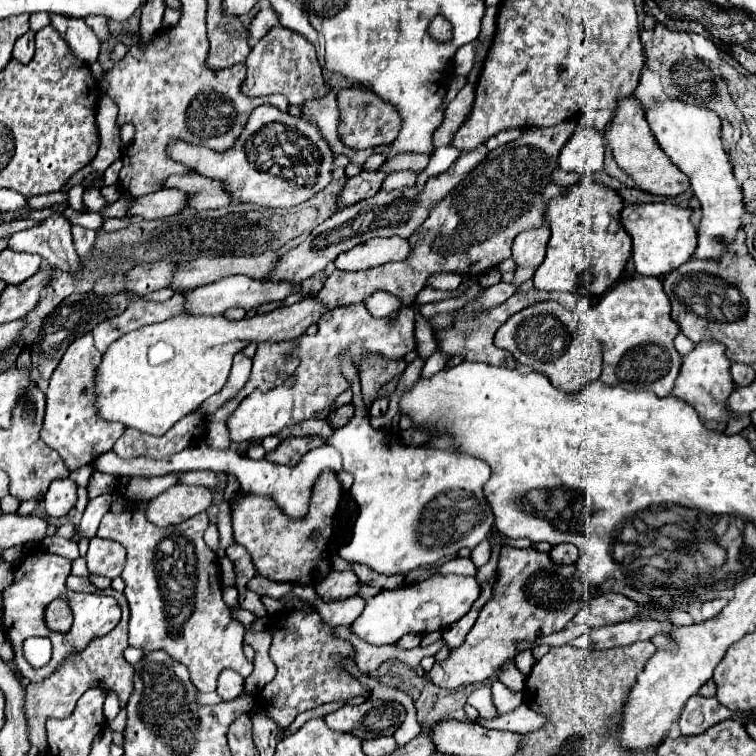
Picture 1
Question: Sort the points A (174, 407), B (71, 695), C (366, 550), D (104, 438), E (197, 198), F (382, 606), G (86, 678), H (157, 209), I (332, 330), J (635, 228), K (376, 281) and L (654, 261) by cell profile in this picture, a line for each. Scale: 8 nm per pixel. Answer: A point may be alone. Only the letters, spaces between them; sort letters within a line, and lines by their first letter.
A
B G
C
D
E
F
H
I
J L
K

